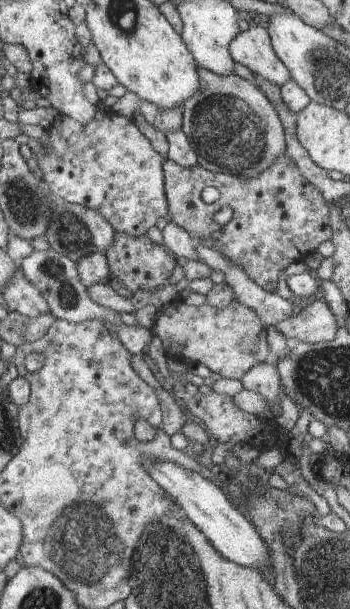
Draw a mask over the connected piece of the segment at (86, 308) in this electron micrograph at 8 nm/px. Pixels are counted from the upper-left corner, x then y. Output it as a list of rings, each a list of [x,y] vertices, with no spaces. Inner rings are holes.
[[[51,246],[47,250],[34,250],[19,263],[23,274],[32,284],[38,287],[42,297],[48,302],[48,313],[55,318],[69,320],[73,323],[94,319],[100,319],[112,324],[122,322],[118,313],[98,305],[89,298],[87,286],[79,275],[77,262],[68,258],[68,256],[62,256],[60,252],[54,250]]]

